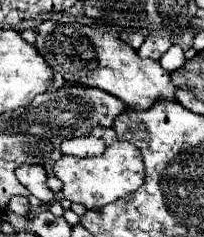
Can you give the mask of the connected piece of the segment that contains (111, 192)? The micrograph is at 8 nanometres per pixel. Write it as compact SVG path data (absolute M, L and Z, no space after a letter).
M117 140L111 144L101 156L95 158L75 158L75 156L63 156L59 162L55 162L55 176L63 182L63 198L69 202L83 204L85 208L101 208L109 202L115 202L131 192L135 192L143 180L145 180L145 168L141 152L131 142Z

